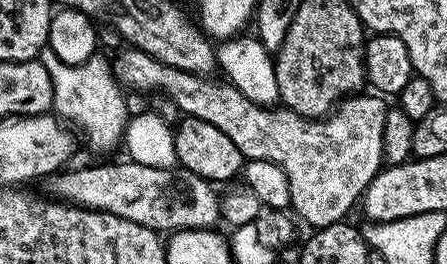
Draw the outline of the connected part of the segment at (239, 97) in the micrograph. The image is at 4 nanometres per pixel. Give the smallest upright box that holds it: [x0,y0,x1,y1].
[112,47,386,230]

